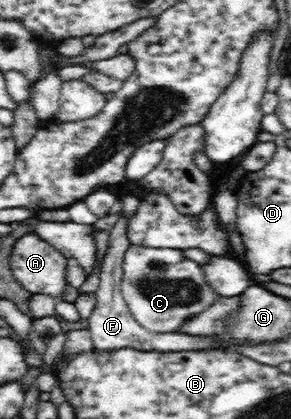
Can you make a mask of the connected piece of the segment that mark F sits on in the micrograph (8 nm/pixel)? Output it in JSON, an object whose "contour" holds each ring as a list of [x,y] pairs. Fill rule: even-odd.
{"contour":[[[125,216],[120,217],[111,229],[108,248],[103,257],[100,272],[100,283],[94,295],[96,305],[88,320],[88,329],[92,336],[93,347],[100,350],[113,351],[116,348],[132,347],[144,351],[180,351],[180,349],[214,349],[217,339],[206,339],[206,337],[190,337],[185,333],[156,334],[146,330],[134,319],[127,304],[122,298],[120,291],[120,280],[123,276],[123,259],[130,247],[125,237]]]}

